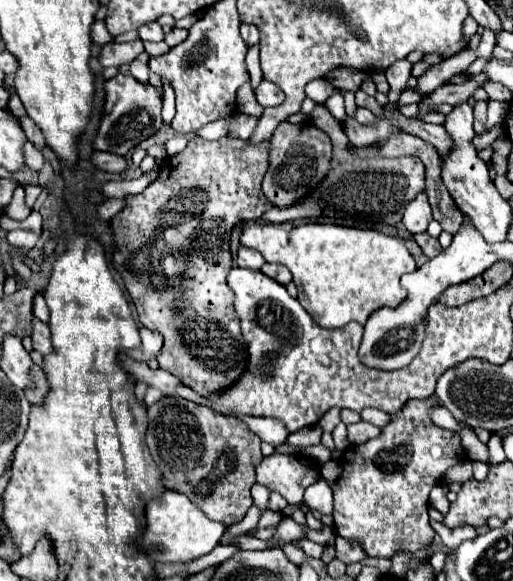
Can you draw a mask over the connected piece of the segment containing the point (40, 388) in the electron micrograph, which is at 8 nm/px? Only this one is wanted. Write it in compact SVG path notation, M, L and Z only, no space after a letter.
M33 365L31 374L35 381L35 387L26 389L24 392L29 403L37 403L37 405L39 405L39 403L45 399L47 391L49 391L49 385L47 385L47 379L44 372L38 365Z

